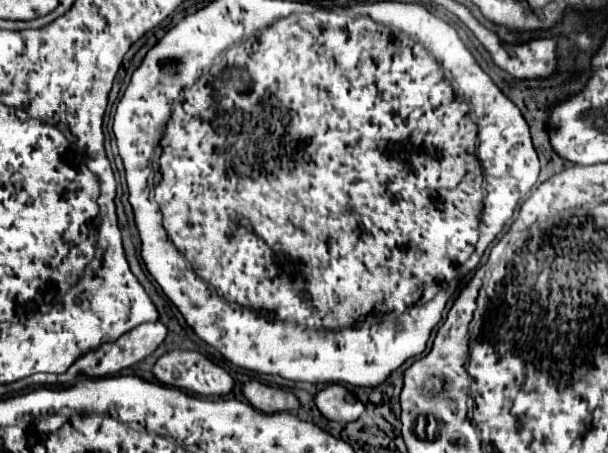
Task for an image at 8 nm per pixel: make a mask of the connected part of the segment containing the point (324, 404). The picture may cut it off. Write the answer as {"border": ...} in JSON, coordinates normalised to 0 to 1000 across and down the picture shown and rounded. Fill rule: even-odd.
{"border":[[[539,850],[520,872],[520,898],[539,929],[576,934],[599,912],[599,894],[563,850]]]}

